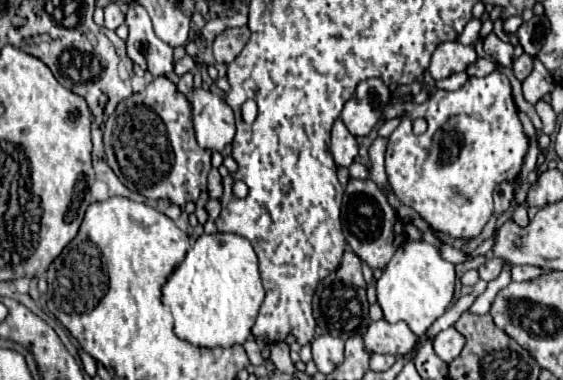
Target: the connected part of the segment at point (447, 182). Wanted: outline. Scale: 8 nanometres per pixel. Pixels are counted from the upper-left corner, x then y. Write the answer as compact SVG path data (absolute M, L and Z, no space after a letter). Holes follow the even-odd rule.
M491 72L485 78L471 76L463 88L457 92L437 90L431 100L418 104L408 94L403 98L391 97L393 106L385 110L385 118L393 118L405 112L399 128L389 136L389 146L385 152L385 172L395 196L419 212L435 230L441 230L453 238L475 238L481 234L483 226L493 216L493 190L501 182L511 182L519 176L523 158L529 148L529 138L525 136L517 106L511 96L511 84L505 74ZM415 118L425 118L429 128L425 134L415 136L411 124Z

